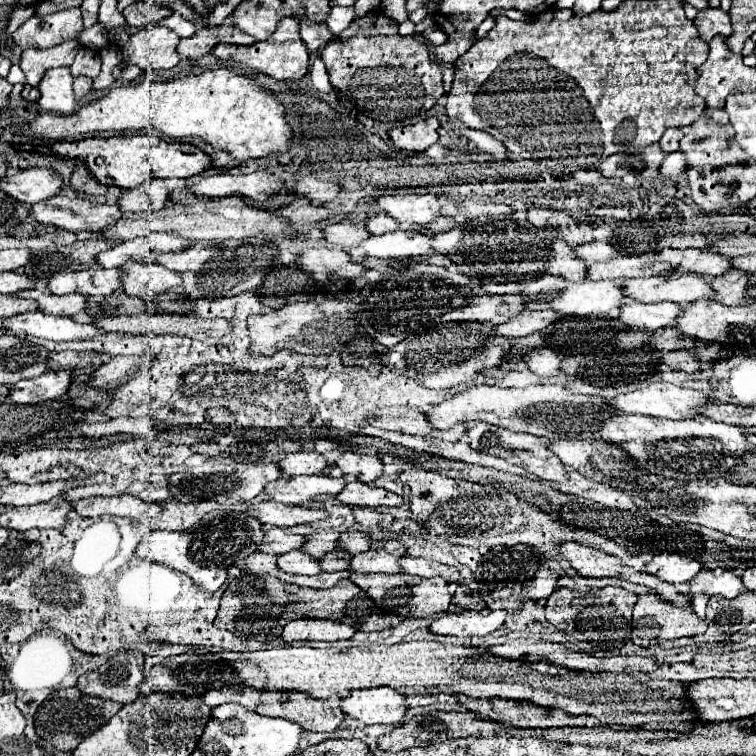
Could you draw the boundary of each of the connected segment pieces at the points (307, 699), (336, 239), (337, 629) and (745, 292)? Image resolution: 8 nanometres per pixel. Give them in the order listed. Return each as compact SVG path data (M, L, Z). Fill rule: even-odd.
M262 692L258 700L258 714L272 718L286 718L298 722L304 730L334 732L344 722L340 698L330 696L316 700L306 692Z
M334 224L324 228L324 234L328 242L340 248L354 248L370 238L370 232L364 226L354 226L354 224Z
M298 618L284 626L282 640L294 642L294 640L346 640L352 638L354 628L342 622L334 620L316 620L316 618Z
M728 270L722 276L710 278L712 288L716 290L714 298L722 304L746 304L752 302L754 298L750 296L750 280L748 274L742 270Z

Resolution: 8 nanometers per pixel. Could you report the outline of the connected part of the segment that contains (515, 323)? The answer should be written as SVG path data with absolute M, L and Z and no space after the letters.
M526 310L516 318L510 318L504 324L498 324L494 328L494 334L506 336L506 338L518 338L518 336L528 336L540 330L546 330L550 324L554 324L558 320L558 312L554 310L544 310L544 312L534 312L534 310Z

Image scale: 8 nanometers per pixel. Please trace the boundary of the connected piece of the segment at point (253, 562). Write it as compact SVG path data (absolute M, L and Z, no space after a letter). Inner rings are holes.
M254 552L244 560L244 566L253 574L274 574L278 572L276 564L276 554L264 554L264 552Z

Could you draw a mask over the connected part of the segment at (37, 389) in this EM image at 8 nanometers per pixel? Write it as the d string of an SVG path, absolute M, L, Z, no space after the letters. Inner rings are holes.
M48 370L38 378L30 378L14 384L10 398L14 404L38 404L50 398L60 398L66 394L72 380L74 380L74 372L70 370L62 370L62 372Z

